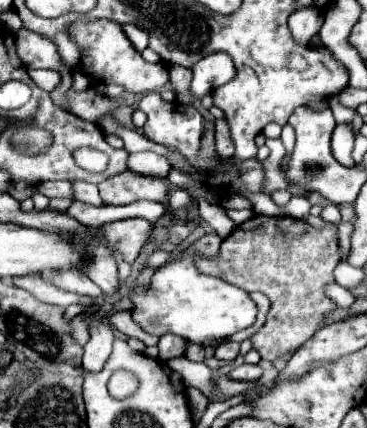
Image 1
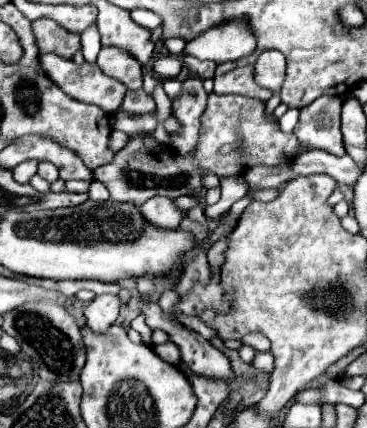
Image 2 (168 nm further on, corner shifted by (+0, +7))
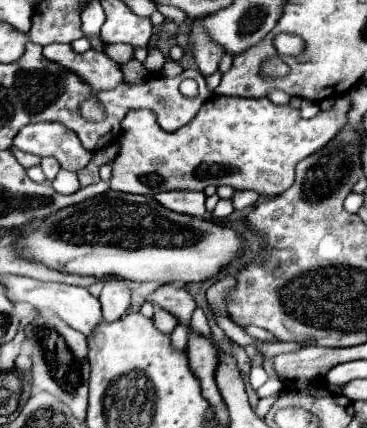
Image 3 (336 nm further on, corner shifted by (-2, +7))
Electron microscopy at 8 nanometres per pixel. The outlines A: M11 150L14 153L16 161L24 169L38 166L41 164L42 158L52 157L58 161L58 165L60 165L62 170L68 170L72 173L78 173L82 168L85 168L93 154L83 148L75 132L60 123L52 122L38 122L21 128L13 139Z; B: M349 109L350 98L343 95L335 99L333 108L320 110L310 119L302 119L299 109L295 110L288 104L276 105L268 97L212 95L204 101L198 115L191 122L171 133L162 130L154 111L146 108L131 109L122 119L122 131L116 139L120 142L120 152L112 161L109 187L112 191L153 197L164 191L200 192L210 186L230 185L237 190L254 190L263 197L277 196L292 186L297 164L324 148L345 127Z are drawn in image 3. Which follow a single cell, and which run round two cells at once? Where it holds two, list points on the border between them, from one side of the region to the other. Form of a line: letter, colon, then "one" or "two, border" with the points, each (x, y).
A: two, border (12, 150), (16, 148), (38, 155), (41, 158)
B: one

